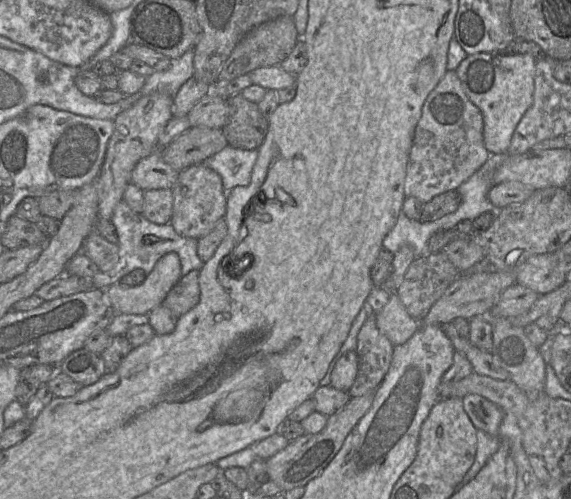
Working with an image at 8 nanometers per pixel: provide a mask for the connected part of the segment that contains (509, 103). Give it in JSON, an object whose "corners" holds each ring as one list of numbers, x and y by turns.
{"corners":[[476,53,455,70,466,96,482,113,483,142,489,156,507,154,513,132,532,104,535,62,529,54]]}

